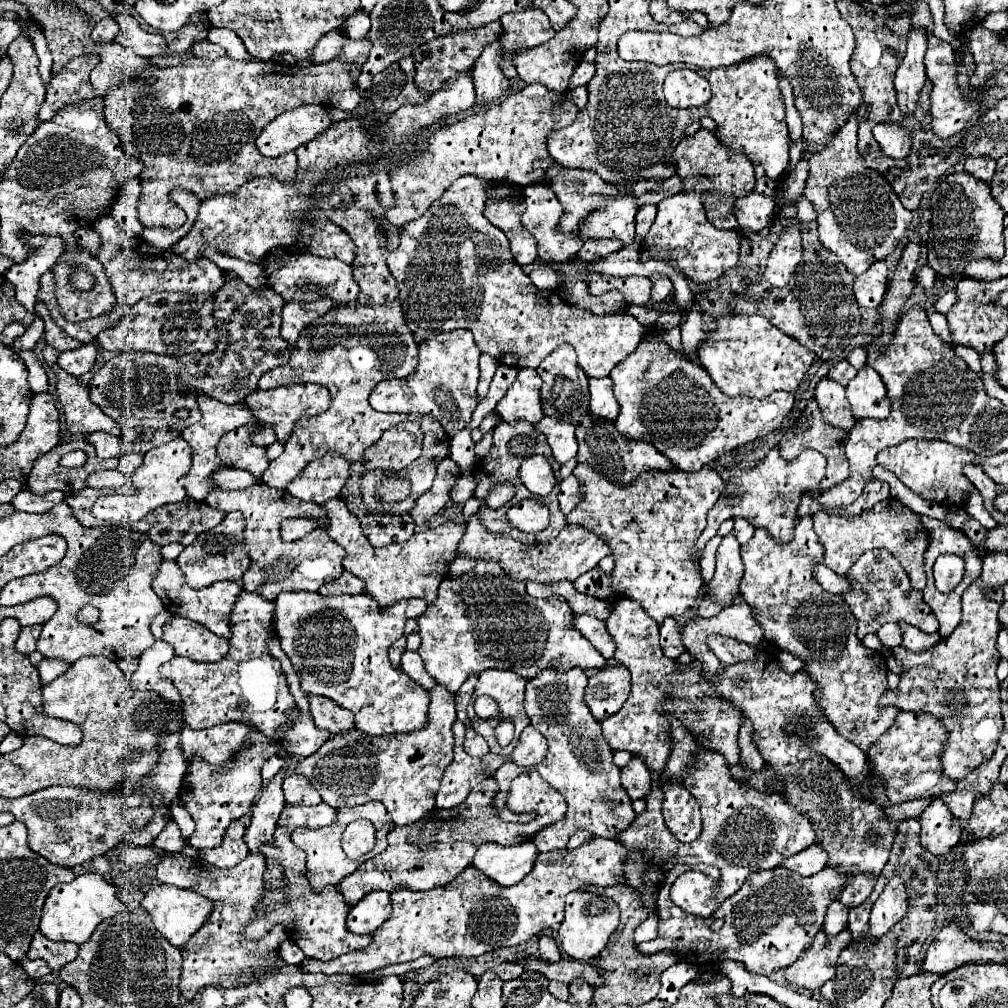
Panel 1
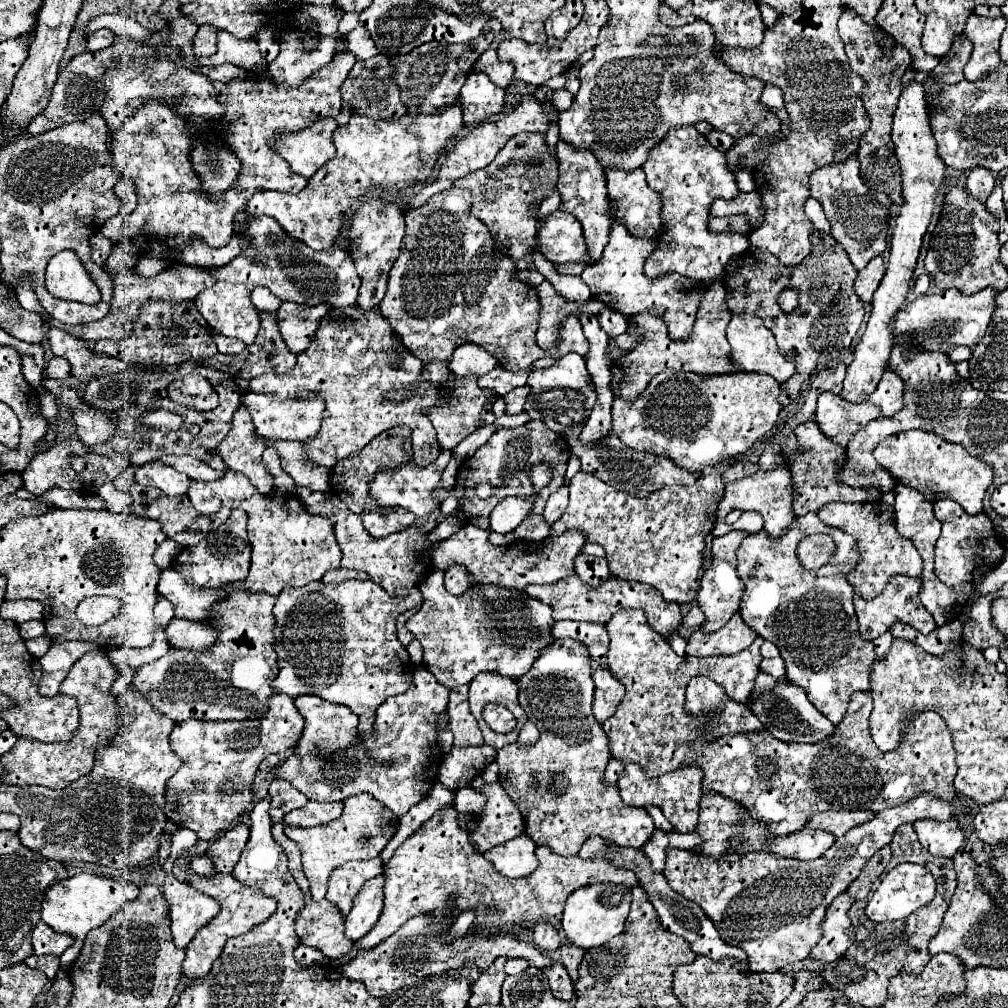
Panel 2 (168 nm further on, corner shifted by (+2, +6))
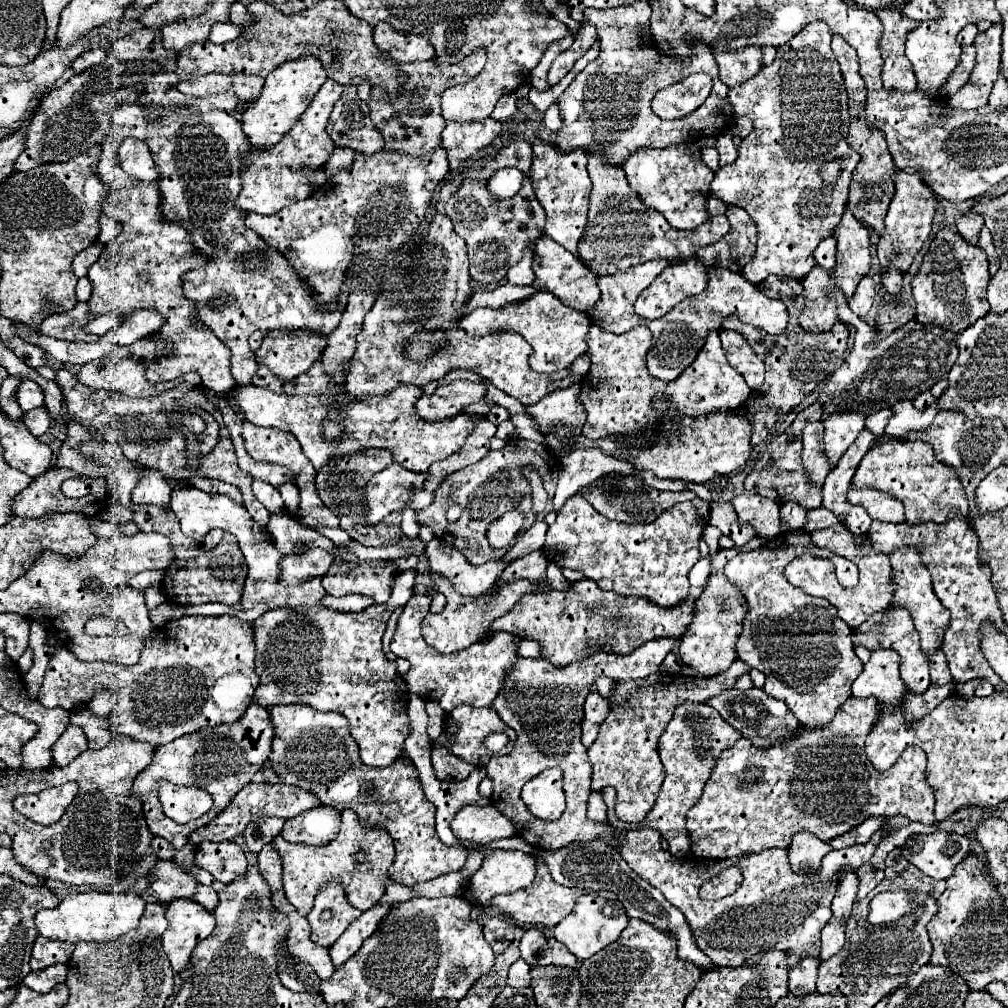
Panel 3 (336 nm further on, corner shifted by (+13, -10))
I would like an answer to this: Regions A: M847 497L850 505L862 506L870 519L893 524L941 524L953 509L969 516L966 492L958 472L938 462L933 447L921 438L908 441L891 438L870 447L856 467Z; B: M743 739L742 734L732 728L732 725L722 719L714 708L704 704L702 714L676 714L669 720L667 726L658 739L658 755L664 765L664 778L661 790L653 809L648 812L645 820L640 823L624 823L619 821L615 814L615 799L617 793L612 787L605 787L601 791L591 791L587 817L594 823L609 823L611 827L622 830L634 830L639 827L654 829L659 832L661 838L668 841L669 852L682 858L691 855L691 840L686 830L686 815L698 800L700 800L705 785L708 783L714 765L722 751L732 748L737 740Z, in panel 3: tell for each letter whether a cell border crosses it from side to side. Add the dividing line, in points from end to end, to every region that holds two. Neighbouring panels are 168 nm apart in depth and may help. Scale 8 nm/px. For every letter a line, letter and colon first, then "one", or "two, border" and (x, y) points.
A: two, border (850, 487), (873, 487), (896, 498), (903, 507), (903, 521)
B: two, border (601, 791), (600, 793), (606, 806), (608, 822)

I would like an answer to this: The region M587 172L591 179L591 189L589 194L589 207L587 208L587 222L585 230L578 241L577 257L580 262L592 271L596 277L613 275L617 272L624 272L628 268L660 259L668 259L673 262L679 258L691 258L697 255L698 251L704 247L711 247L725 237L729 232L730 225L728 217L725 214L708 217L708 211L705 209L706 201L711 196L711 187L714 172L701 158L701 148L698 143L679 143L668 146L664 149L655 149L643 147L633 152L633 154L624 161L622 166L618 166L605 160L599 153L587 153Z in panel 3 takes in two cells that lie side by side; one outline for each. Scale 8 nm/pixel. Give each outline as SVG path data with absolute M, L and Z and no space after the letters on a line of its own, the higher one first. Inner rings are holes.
M679 143L664 149L643 147L622 165L632 191L640 201L664 215L676 229L696 229L708 220L706 201L711 196L714 172L701 158L698 143Z
M587 153L587 172L591 179L589 207L585 230L578 241L577 257L596 277L624 272L628 268L654 260L668 259L673 262L679 258L689 259L697 255L701 248L717 244L729 232L729 220L725 214L708 217L708 220L703 221L696 229L682 230L670 226L663 214L648 208L640 201L638 194L632 191L623 167L609 163L599 153Z

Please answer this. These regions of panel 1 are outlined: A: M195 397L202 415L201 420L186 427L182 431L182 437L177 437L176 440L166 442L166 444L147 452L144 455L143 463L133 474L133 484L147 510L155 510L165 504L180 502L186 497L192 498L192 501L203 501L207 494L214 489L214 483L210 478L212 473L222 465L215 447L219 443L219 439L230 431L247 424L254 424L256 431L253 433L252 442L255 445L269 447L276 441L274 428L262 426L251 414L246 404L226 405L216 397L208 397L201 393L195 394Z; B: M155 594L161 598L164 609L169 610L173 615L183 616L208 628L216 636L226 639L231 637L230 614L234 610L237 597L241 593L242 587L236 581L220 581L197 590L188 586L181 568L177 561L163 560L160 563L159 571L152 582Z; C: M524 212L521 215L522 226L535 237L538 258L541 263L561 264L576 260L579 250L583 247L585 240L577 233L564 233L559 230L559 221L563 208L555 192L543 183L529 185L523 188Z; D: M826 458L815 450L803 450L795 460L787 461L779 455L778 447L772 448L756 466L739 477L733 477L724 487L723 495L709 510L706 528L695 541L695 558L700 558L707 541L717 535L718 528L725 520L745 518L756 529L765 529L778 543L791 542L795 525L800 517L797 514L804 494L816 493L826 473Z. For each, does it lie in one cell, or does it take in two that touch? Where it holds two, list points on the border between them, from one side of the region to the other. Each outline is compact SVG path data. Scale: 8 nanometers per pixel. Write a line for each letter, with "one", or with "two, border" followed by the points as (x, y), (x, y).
A: two, border (182, 436), (191, 451), (190, 466), (184, 477), (184, 487), (188, 496)
B: one
C: one
D: one

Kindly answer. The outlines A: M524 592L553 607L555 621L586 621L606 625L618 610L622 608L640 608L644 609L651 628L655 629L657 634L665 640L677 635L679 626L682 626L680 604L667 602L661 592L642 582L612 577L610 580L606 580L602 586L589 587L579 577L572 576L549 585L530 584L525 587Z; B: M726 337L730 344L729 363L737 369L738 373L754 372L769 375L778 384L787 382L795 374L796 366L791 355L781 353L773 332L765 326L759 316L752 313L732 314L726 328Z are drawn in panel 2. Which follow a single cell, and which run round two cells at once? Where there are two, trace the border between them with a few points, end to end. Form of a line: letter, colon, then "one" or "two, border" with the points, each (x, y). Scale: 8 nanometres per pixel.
A: one
B: one

